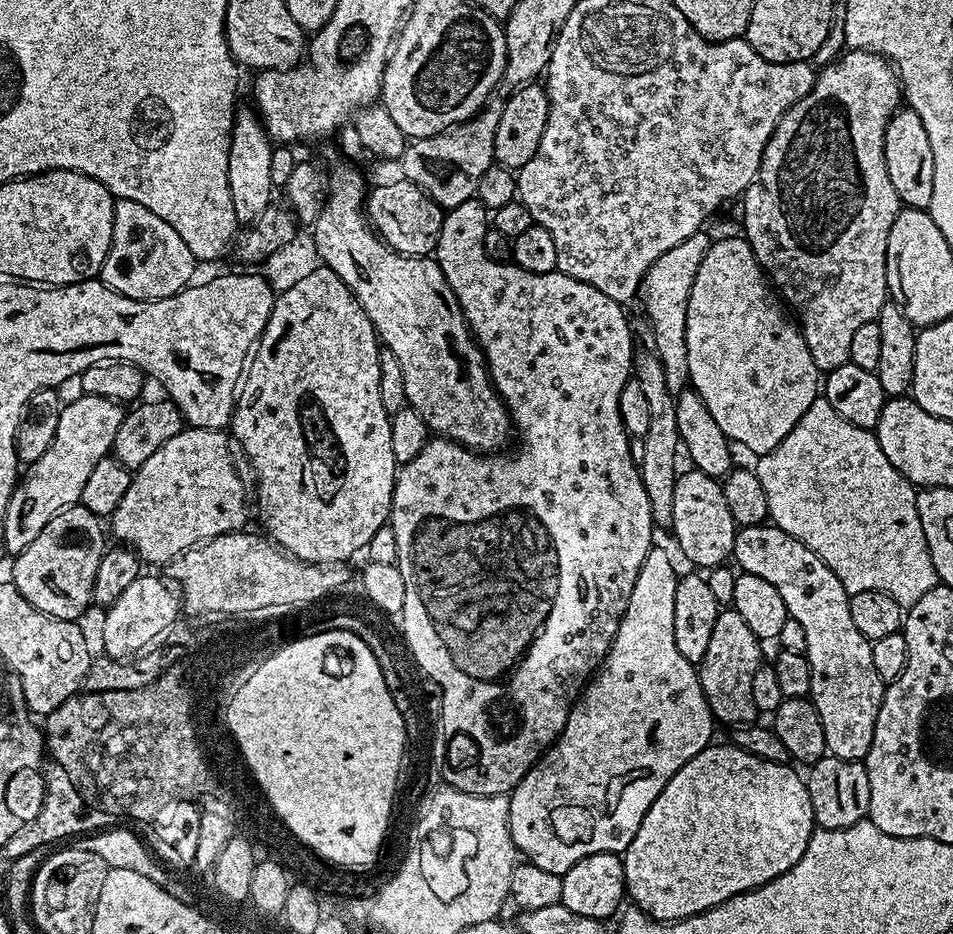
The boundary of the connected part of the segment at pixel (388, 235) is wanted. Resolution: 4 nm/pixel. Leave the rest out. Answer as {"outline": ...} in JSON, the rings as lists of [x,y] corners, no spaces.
{"outline":[[[403,178],[392,180],[389,184],[380,184],[376,189],[369,191],[366,196],[366,211],[368,221],[376,230],[376,235],[388,243],[396,252],[407,256],[432,256],[438,246],[438,238],[442,234],[442,222],[445,209],[440,207],[434,198],[427,196],[414,182]]]}

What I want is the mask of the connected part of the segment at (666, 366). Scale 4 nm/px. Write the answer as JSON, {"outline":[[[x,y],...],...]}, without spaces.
{"outline":[[[704,230],[695,232],[686,238],[686,242],[678,242],[674,250],[666,250],[666,254],[662,254],[662,258],[650,266],[642,285],[644,316],[652,327],[650,344],[662,362],[662,370],[666,372],[666,386],[670,386],[674,394],[685,391],[690,384],[686,350],[686,306],[690,298],[690,286],[694,286],[694,274],[698,274],[698,266],[702,266],[702,258],[706,258],[710,243],[710,236],[706,233]]]}

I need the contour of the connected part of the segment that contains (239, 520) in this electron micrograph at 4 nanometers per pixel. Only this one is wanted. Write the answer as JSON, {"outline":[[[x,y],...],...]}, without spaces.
{"outline":[[[185,427],[184,431],[174,434],[174,438],[170,438],[170,442],[166,442],[166,446],[158,446],[158,450],[154,450],[154,454],[150,454],[150,458],[146,458],[146,462],[142,462],[142,466],[135,469],[132,481],[130,482],[130,490],[126,490],[122,502],[118,502],[118,506],[113,510],[110,517],[110,532],[117,536],[121,545],[127,546],[140,557],[145,565],[161,564],[167,566],[172,563],[176,557],[180,556],[188,548],[195,548],[198,544],[205,544],[208,540],[218,538],[227,532],[238,532],[245,527],[244,524],[248,520],[248,504],[250,508],[250,496],[244,493],[244,480],[236,473],[236,468],[232,465],[232,452],[228,449],[230,440],[223,431],[214,428],[190,428]]]}

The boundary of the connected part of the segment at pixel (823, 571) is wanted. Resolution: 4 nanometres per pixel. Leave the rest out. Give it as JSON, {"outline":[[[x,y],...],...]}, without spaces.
{"outline":[[[771,522],[746,526],[737,531],[732,547],[731,559],[736,560],[735,567],[740,572],[758,574],[758,578],[766,578],[778,594],[782,594],[782,602],[786,602],[786,610],[794,622],[799,622],[806,634],[806,650],[804,655],[810,662],[810,699],[818,710],[818,718],[822,718],[822,730],[826,734],[826,749],[831,755],[847,760],[863,760],[870,750],[870,742],[874,738],[874,722],[878,722],[878,710],[882,706],[882,698],[886,682],[874,667],[872,641],[867,640],[858,626],[854,626],[854,617],[850,614],[849,592],[842,582],[798,538],[786,534],[786,530],[777,528]]]}

